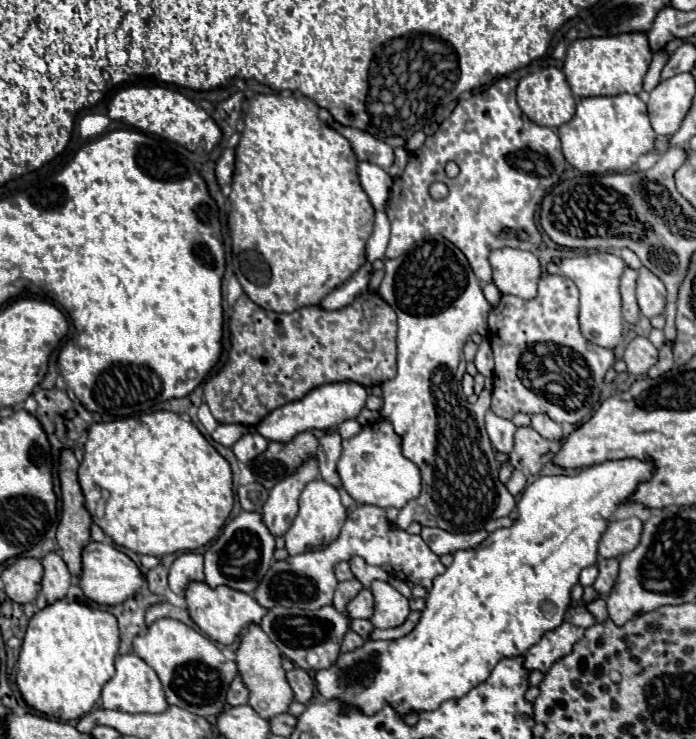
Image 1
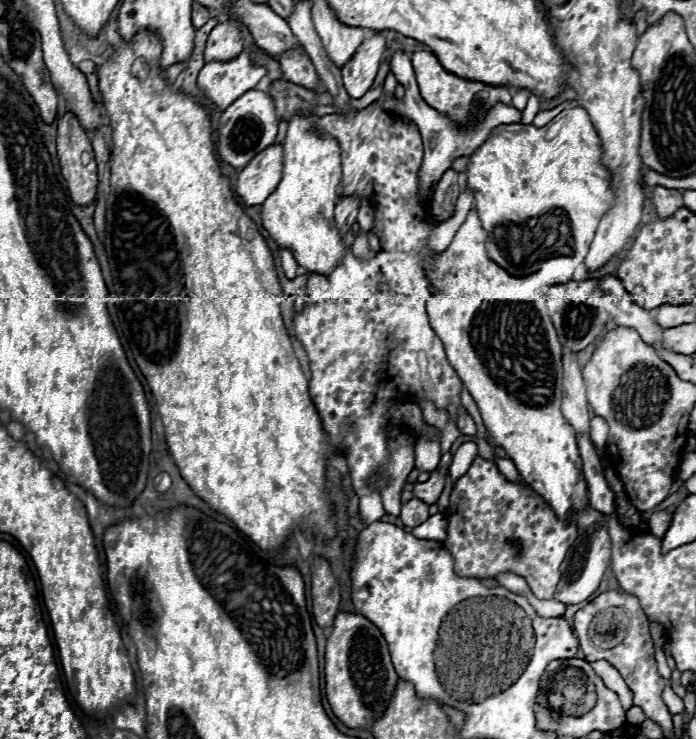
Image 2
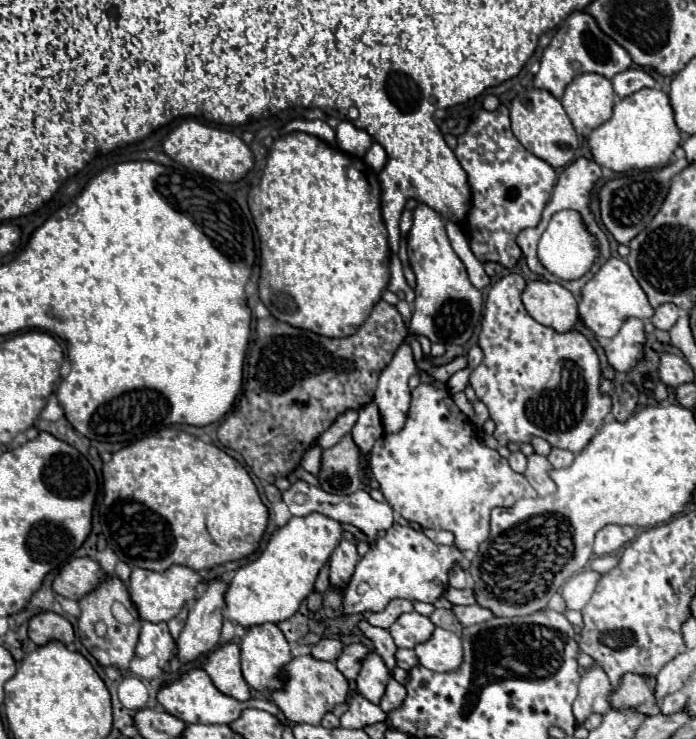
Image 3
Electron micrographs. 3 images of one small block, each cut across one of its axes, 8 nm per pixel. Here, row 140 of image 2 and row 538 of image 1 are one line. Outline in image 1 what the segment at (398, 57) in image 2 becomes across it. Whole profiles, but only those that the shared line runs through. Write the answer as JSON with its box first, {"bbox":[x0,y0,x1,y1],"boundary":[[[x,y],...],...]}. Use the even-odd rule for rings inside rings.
{"bbox":[422,528,488,556],"boundary":[[[422,528],[424,542],[430,546],[430,550],[438,556],[442,554],[454,554],[456,550],[470,550],[476,544],[480,544],[488,532],[486,530],[476,530],[476,532],[466,532],[466,534],[456,534],[456,532],[446,532],[442,528]]]}

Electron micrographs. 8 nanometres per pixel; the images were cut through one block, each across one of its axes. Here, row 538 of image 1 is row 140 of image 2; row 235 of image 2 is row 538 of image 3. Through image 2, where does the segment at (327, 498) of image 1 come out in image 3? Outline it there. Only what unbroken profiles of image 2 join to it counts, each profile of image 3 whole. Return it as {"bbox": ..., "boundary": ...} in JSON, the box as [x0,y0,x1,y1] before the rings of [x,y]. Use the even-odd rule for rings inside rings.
{"bbox":[224,512,342,628],"boundary":[[[312,512],[304,518],[290,518],[282,528],[278,528],[264,552],[250,564],[242,566],[230,580],[226,592],[224,620],[232,620],[244,628],[258,626],[266,622],[282,622],[298,612],[302,600],[314,590],[318,572],[328,562],[330,554],[342,538],[340,522]]]}

